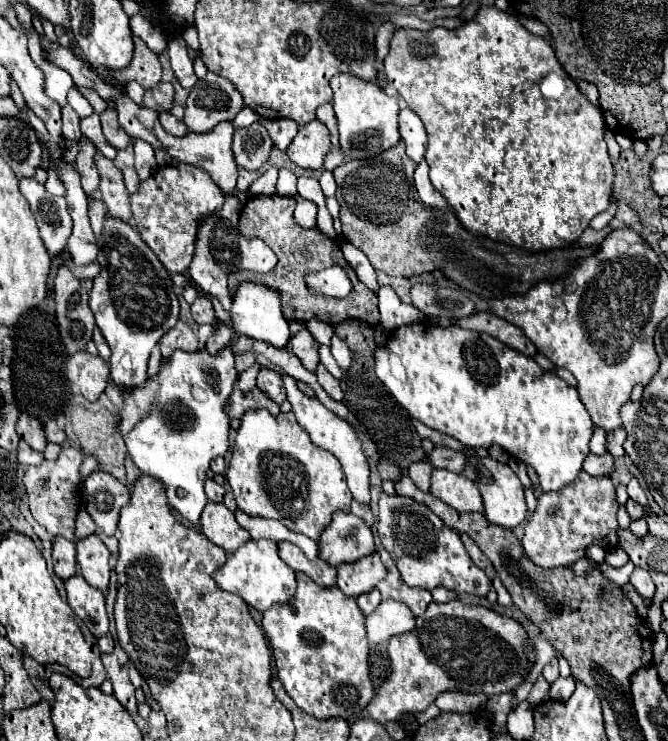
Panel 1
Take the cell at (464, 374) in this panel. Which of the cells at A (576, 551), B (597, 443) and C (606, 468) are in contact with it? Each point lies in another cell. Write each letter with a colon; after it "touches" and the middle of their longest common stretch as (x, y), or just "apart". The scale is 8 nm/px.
A: touches (564, 485)
B: touches (589, 440)
C: touches (583, 460)

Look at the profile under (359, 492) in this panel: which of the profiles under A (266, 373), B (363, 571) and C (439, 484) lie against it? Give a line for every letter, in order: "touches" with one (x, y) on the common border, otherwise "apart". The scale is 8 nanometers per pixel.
A: touches (284, 387)
B: apart
C: apart

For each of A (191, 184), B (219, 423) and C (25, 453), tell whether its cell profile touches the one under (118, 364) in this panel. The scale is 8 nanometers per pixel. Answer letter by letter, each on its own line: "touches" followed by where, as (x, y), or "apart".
A: touches (149, 247)
B: touches (136, 385)
C: apart

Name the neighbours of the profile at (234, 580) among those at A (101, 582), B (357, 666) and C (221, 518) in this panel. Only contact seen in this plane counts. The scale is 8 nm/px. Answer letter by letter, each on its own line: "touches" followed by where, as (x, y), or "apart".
A: apart
B: touches (290, 601)
C: touches (240, 546)

